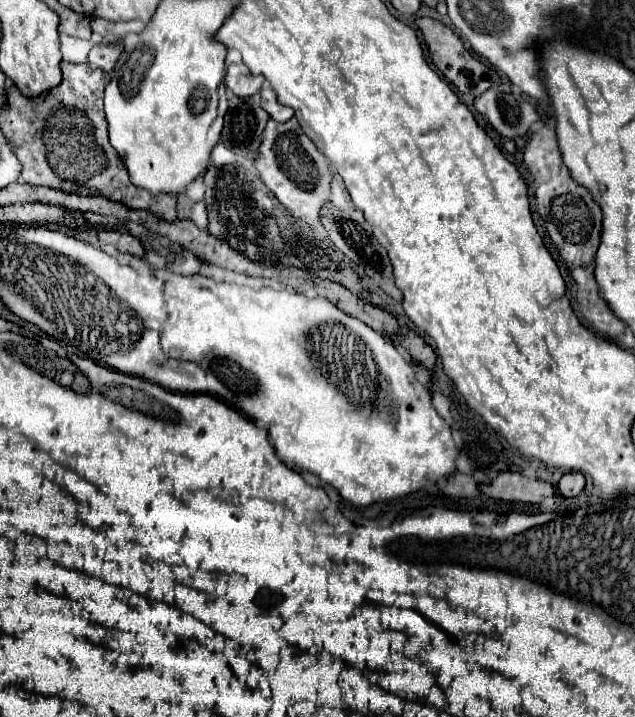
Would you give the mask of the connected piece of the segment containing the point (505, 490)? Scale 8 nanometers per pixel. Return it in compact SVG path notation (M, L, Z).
M499 472L497 478L479 488L483 494L507 502L541 502L555 492L551 484L537 478L525 478L519 472Z

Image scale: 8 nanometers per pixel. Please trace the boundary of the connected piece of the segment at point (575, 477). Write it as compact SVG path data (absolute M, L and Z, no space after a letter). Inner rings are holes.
M567 472L563 474L563 478L559 480L559 492L563 496L577 496L585 486L585 476L581 472Z

